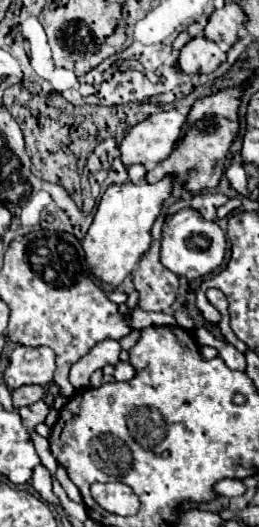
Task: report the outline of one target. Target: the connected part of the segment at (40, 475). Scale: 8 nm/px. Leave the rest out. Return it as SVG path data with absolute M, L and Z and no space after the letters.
M38 464L38 466L34 468L34 474L32 474L32 486L34 486L34 490L36 490L46 502L50 502L52 506L56 506L58 500L54 500L56 496L52 494L52 474L48 472L46 466Z

